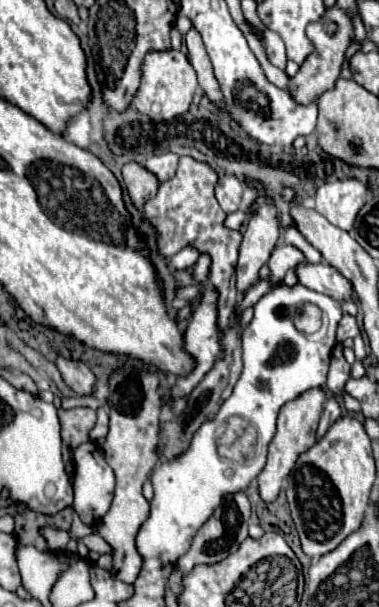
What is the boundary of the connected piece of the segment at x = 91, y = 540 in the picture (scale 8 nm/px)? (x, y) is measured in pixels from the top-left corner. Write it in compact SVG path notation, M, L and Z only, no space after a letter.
M98 533L90 534L82 539L83 543L87 546L90 551L94 551L102 554L112 555L113 551L110 545L100 537Z

